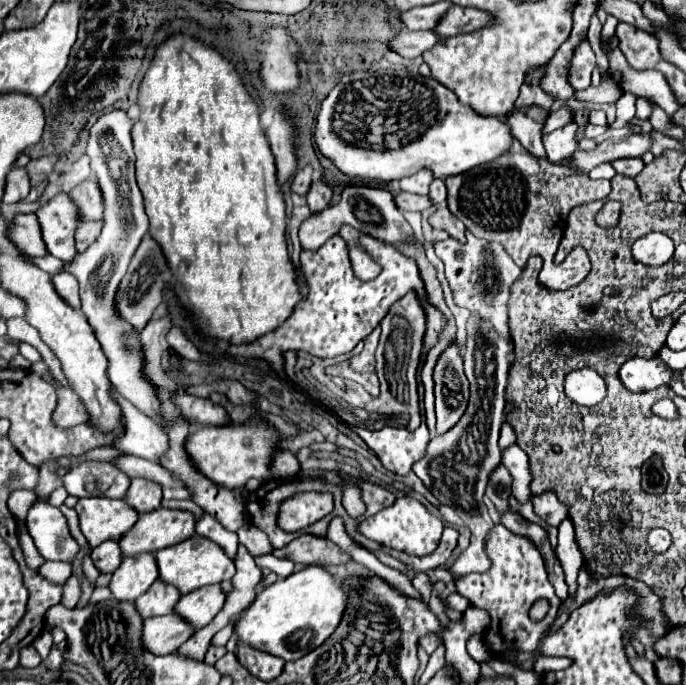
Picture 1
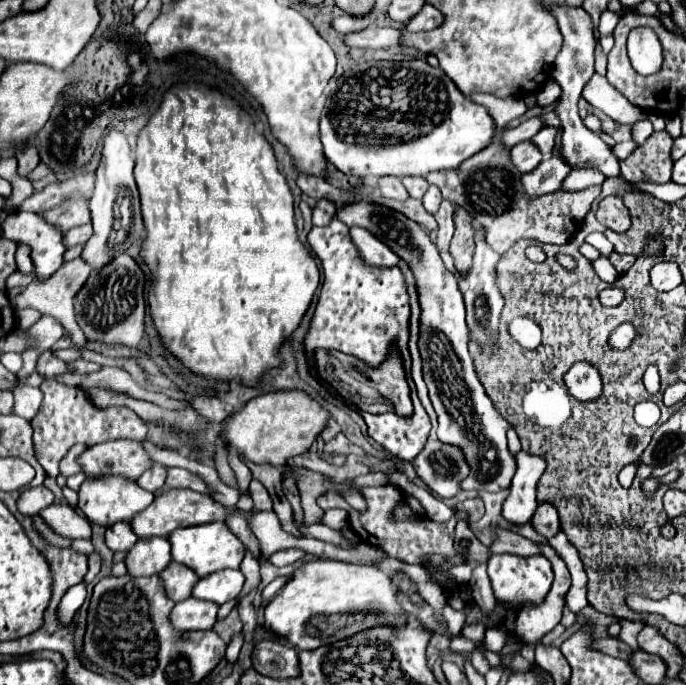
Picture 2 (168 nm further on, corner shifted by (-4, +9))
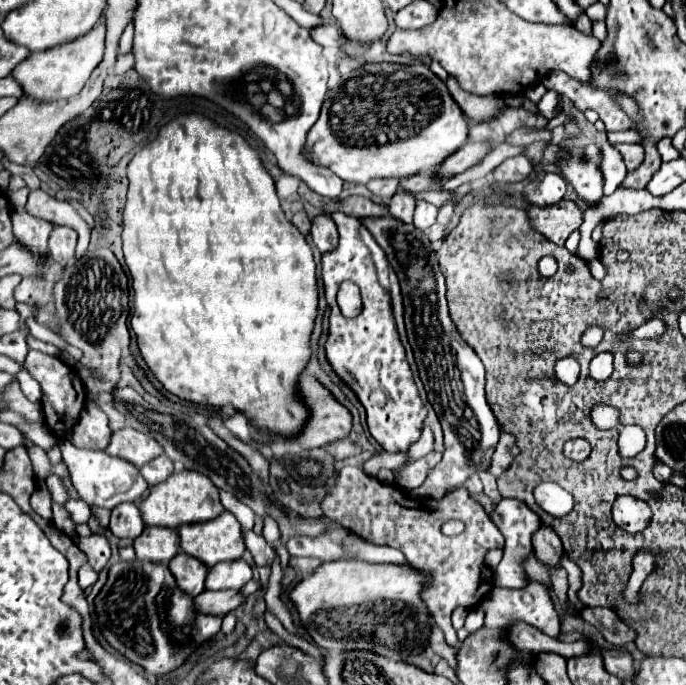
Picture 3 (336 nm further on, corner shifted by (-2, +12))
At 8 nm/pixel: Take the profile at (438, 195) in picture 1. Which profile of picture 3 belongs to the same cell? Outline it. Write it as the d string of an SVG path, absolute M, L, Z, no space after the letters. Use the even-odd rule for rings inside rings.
M417 202L415 216L413 216L413 224L417 230L427 230L429 226L435 224L435 218L437 218L437 208L433 204Z

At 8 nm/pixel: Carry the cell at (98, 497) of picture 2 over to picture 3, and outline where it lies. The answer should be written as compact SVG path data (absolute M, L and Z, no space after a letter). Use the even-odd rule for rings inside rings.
M65 438L59 440L59 448L63 454L63 462L69 468L73 486L77 488L79 496L91 506L113 510L121 502L139 502L141 494L149 488L139 468L135 468L133 464L127 464L127 460L119 460L117 456L115 458L107 456L107 452L103 450L79 450Z

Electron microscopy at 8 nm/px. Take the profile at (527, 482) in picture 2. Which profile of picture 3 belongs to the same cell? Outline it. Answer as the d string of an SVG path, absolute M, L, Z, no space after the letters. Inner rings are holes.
M503 498L495 512L491 514L493 524L501 530L501 534L505 536L505 548L503 548L503 560L499 562L499 566L495 568L495 584L501 588L525 588L527 586L527 572L523 568L523 560L533 552L531 546L531 536L537 532L537 528L541 526L539 516L527 508L523 502L519 500L511 500L511 498Z

